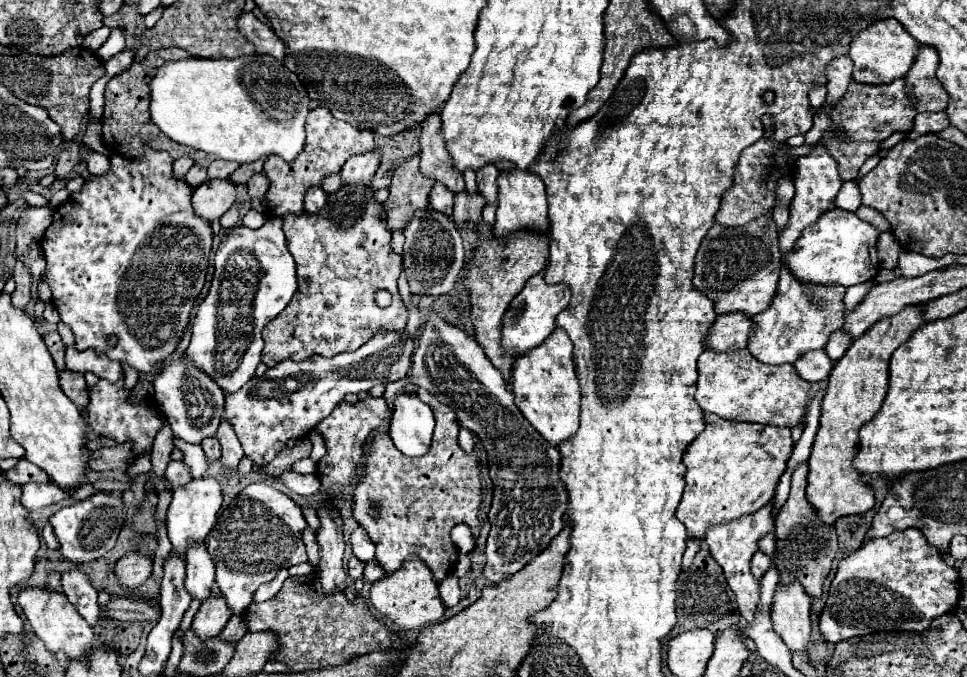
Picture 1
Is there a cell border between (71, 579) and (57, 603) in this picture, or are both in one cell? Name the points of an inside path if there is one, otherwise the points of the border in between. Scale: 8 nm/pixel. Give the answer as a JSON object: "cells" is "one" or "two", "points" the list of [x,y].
{"cells":"two","points":[[62,592],[68,598],[69,603],[80,613],[80,616],[91,627],[96,628]]}

